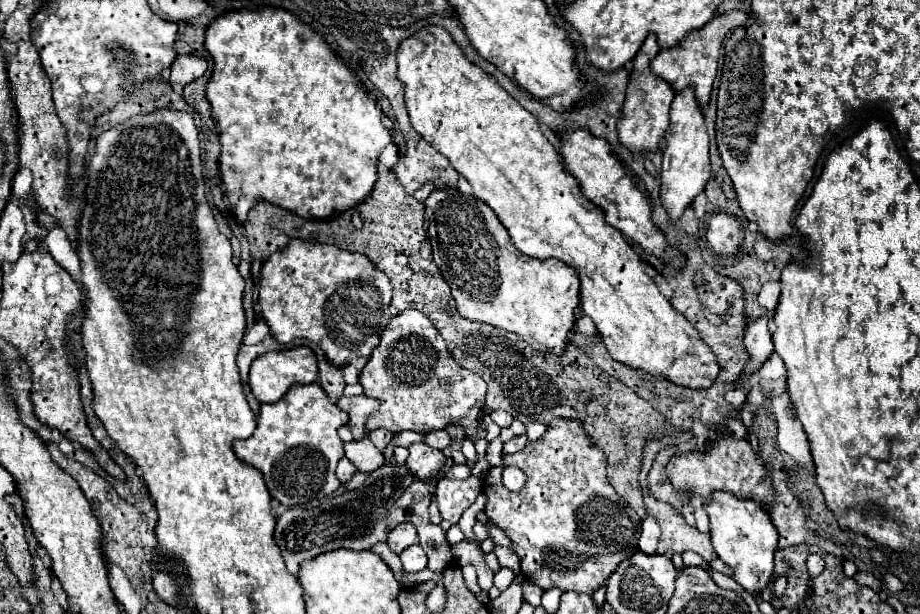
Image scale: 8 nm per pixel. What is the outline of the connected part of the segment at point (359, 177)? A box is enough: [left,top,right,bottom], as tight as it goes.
[206,7,392,221]

